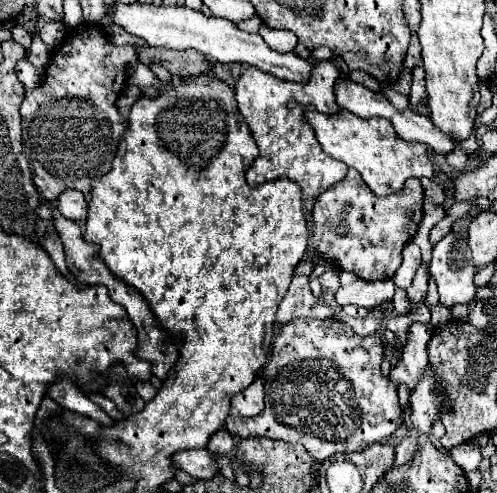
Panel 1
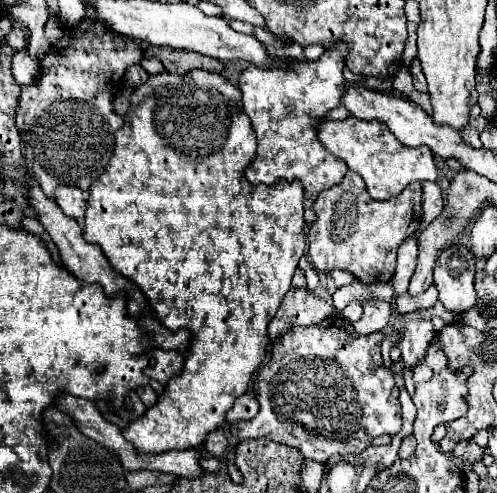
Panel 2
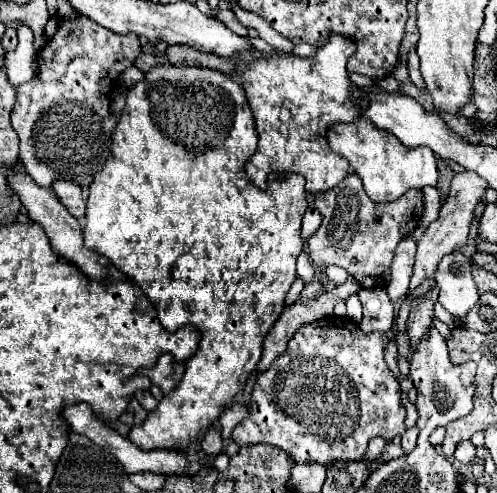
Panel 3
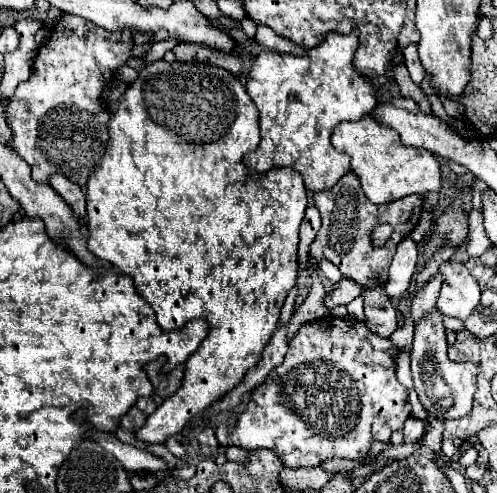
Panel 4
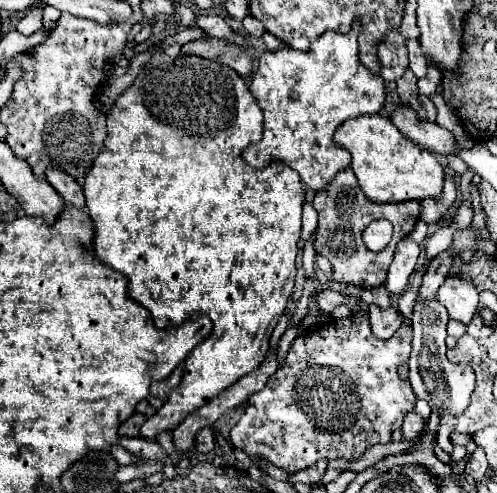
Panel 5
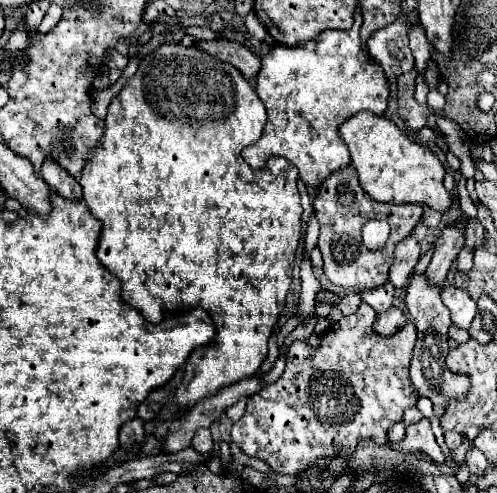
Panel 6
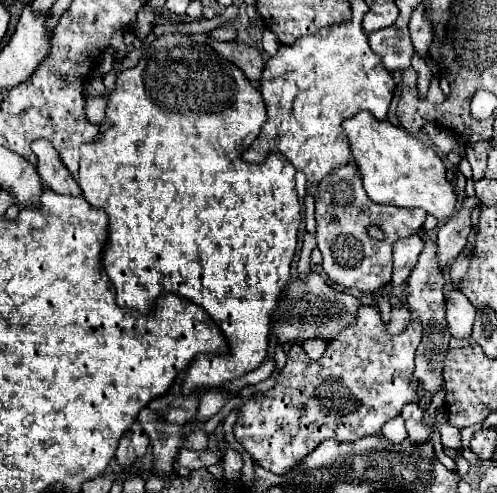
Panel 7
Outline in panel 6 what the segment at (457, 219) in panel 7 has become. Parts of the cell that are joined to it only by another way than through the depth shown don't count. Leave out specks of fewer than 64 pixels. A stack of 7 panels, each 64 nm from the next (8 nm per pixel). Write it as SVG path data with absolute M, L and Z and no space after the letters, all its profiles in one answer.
M454 224L446 226L436 242L432 262L428 266L428 278L434 280L434 284L442 284L452 262L456 260L458 252L464 248L464 228L456 228Z

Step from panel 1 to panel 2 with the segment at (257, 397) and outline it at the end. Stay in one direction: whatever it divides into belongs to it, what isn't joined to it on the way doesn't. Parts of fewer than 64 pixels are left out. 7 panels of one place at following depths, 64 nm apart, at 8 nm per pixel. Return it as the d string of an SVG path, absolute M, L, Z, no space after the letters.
M250 390L244 396L240 396L234 402L234 406L228 410L226 424L236 424L238 420L250 420L252 416L256 416L256 412L258 412L258 404L256 404L256 398L252 396L252 390Z

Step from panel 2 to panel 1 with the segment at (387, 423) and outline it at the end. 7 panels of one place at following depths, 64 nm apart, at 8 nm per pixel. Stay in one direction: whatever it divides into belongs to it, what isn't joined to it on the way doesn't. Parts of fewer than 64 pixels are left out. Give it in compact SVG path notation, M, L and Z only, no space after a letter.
M336 318L292 320L292 324L280 328L280 334L272 344L270 360L260 370L260 376L264 378L264 410L254 418L228 416L226 428L238 438L264 436L290 444L302 444L316 462L324 462L336 452L360 452L402 426L396 384L390 380L390 376L382 374L382 356L384 342L380 334L366 338L356 336L348 324Z

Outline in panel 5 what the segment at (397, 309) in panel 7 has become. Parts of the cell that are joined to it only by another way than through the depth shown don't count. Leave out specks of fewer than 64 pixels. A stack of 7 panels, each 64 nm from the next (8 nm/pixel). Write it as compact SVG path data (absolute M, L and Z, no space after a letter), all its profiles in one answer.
M370 306L370 326L372 326L372 332L374 336L378 338L388 338L396 332L396 328L402 326L402 316L396 308L386 308L386 310L380 310L378 306Z

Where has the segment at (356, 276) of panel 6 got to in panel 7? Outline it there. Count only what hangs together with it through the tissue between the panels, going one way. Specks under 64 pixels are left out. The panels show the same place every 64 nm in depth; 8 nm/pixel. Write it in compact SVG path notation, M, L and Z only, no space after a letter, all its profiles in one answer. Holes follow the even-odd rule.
M356 162L332 170L318 184L316 192L316 240L322 252L322 268L326 276L344 288L376 292L390 284L392 278L392 242L416 234L426 220L420 208L392 208L372 204L368 200ZM370 226L384 230L384 240L374 240L368 234Z

